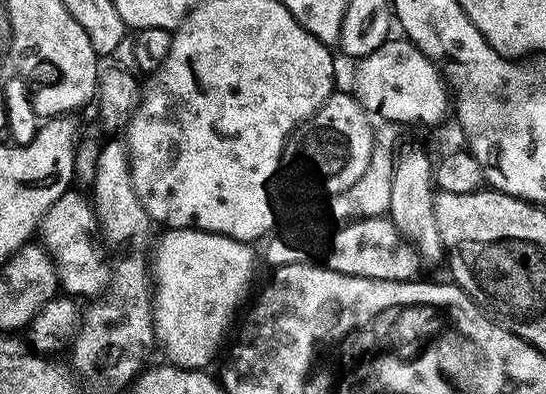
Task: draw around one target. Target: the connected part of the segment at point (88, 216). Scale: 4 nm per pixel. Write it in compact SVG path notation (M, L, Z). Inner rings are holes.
M68 188L51 205L37 231L38 241L55 261L55 275L59 278L60 287L68 295L86 300L100 297L113 282L112 267L111 270L107 267L107 258L95 243L95 213L96 207L86 193L78 194L75 188Z

